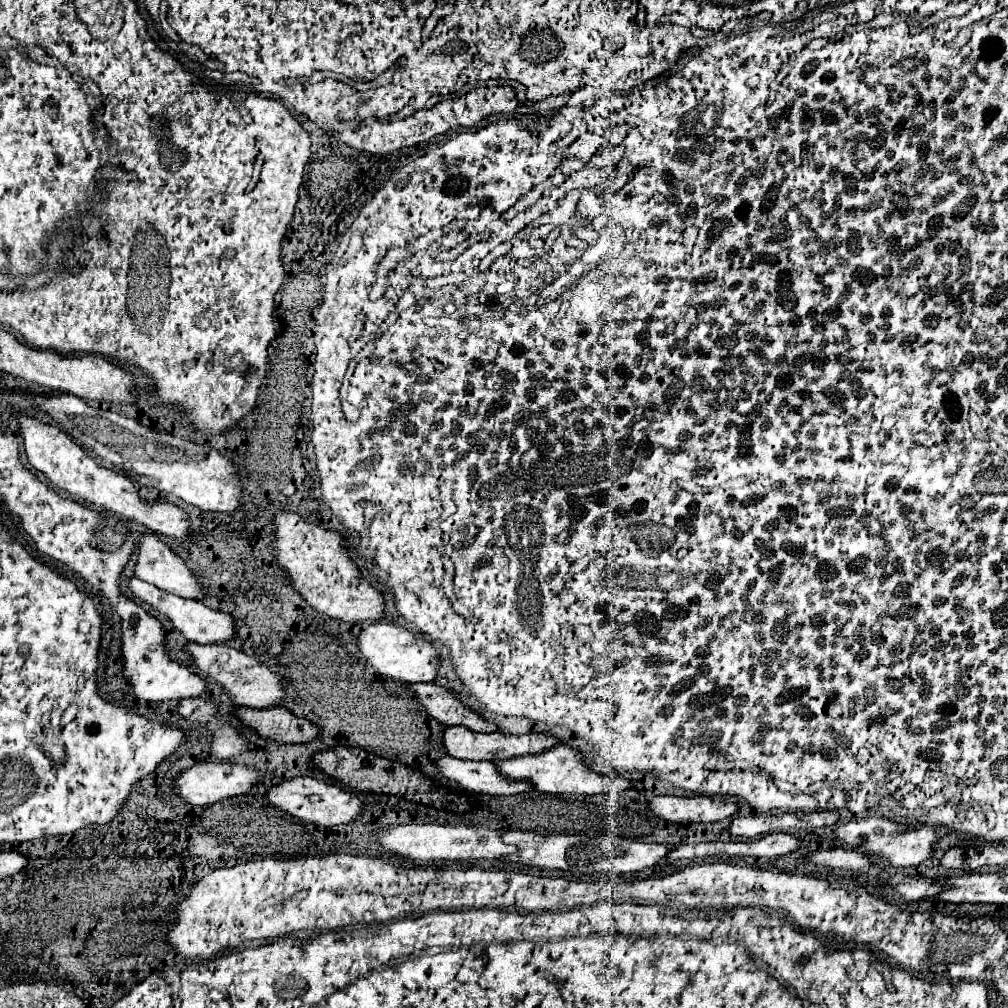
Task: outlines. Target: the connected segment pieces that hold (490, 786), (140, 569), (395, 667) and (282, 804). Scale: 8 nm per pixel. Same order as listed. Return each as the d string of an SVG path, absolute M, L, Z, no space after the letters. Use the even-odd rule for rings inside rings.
M441 756L435 764L443 778L455 780L461 788L469 792L509 796L531 790L529 784L513 784L513 780L501 780L501 774L497 772L493 762L457 760L453 756Z
M141 532L135 576L181 598L201 598L203 592L185 562L175 556L153 532Z
M375 622L359 632L357 644L363 656L367 658L367 662L381 676L387 676L391 680L401 680L401 682L431 682L437 676L437 664L439 664L437 648L431 642L423 640L423 636L415 634L413 630L395 624Z
M299 776L299 778L291 778L291 780L285 780L281 784L275 784L267 790L265 794L265 800L285 812L285 814L291 814L299 820L305 820L305 822L313 822L313 824L319 824L319 826L339 826L339 824L349 824L353 822L359 812L361 812L361 800L357 796L353 796L351 792L345 792L337 786L329 786L317 778L311 778L311 776Z

